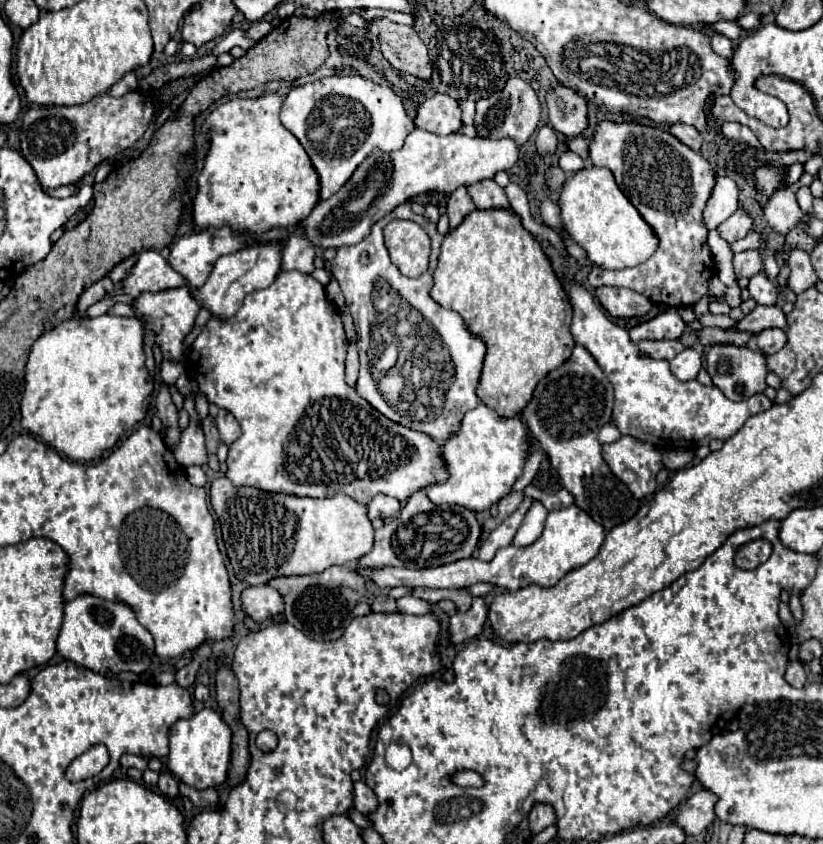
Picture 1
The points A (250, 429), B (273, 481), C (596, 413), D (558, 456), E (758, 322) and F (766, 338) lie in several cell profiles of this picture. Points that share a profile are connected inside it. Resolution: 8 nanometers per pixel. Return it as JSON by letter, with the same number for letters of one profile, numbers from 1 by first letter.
{"A":1,"B":1,"C":2,"D":2,"E":3,"F":4}

